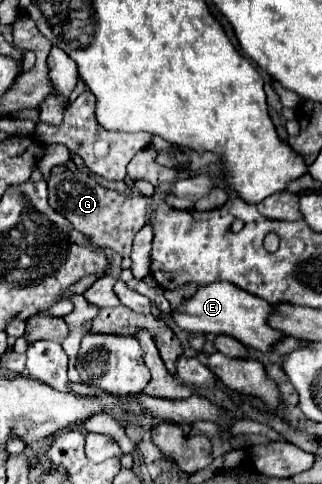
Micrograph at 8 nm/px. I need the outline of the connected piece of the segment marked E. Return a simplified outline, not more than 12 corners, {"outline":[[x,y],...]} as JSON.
{"outline":[[230,282],[200,286],[170,312],[186,332],[270,350],[270,304]]}

